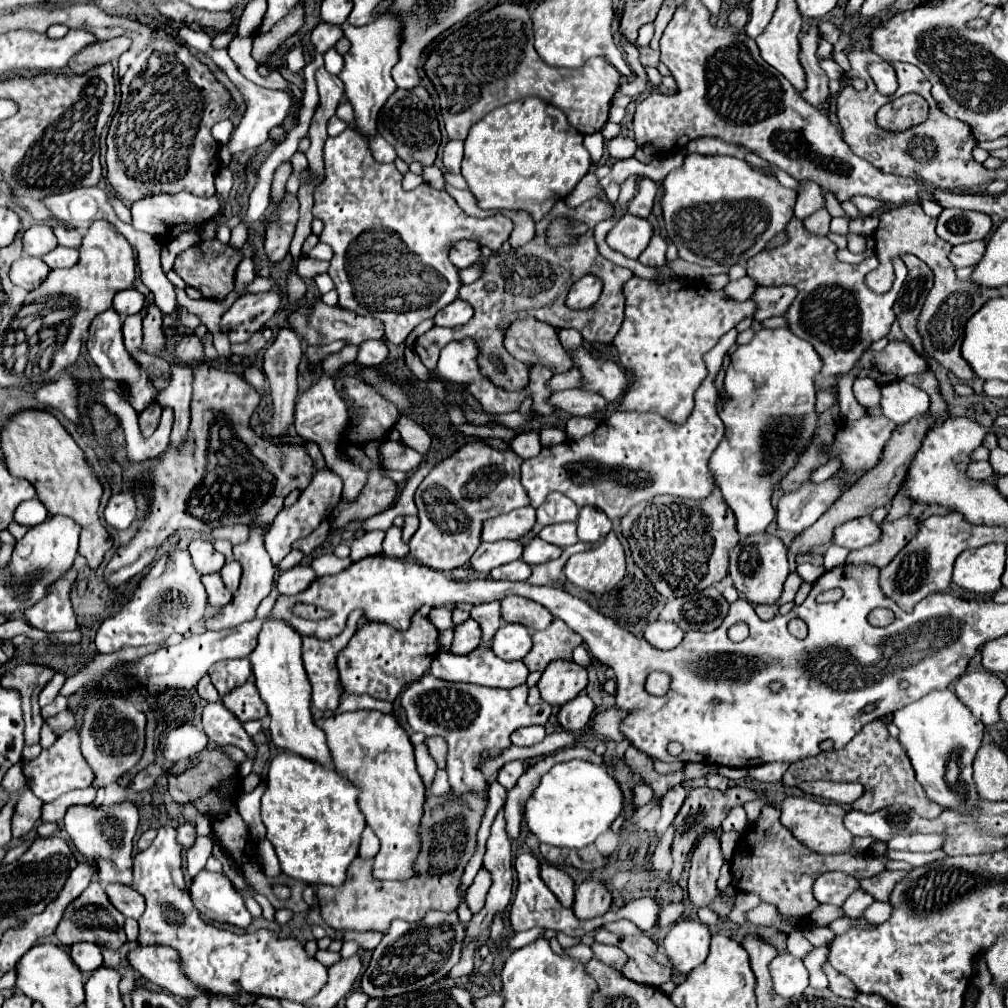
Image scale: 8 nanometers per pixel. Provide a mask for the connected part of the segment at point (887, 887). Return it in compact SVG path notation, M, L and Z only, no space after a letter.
M882 871L882 875L874 875L870 879L862 879L860 885L866 893L870 893L876 901L888 901L896 883L900 883L904 871Z

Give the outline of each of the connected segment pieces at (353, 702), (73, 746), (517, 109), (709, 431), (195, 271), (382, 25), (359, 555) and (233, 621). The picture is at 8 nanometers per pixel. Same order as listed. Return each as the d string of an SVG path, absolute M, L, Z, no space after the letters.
M344 695L338 709L336 711L325 711L324 717L332 716L333 713L344 713L344 711L356 711L356 709L374 709L374 711L382 711L382 713L390 713L392 711L392 703L390 701L382 701L382 699L374 699L370 695Z
M76 717L76 725L68 729L64 735L60 735L50 749L42 749L42 753L36 759L22 757L22 773L28 779L28 787L44 803L58 799L62 793L74 789L88 789L94 785L96 775L80 751L80 727L82 727L82 719Z
M524 97L490 111L484 119L470 127L464 143L462 177L482 209L522 209L528 211L534 221L540 221L558 199L564 199L576 187L576 183L588 173L590 163L588 151L582 147L582 135L574 131L564 111L544 99Z
M730 329L718 345L704 355L708 375L694 395L696 405L686 423L676 425L656 413L612 411L592 435L544 447L536 457L526 459L522 463L520 483L528 493L530 505L538 509L548 493L558 491L570 497L578 507L592 505L604 511L610 519L622 519L634 505L658 495L686 499L708 497L714 489L708 459L724 435L724 423L718 417L718 389L714 381L722 369L724 355L736 343L736 335L738 331Z
M202 239L198 245L192 245L182 255L178 255L174 263L174 271L186 281L188 287L198 287L202 297L222 301L234 289L236 267L242 259L246 258L255 259L255 247L249 240L242 249L235 249L232 245L226 245L218 239Z
M392 11L380 15L376 21L354 27L348 21L340 25L344 31L344 37L352 43L350 51L344 55L344 69L340 71L340 79L344 83L344 95L352 103L354 113L356 113L356 125L358 133L366 135L376 135L376 117L386 103L386 99L396 91L396 83L390 77L392 67L398 63L398 49L402 43L402 23L398 21L398 15Z
M368 531L364 537L356 539L356 541L350 545L350 547L352 547L350 559L352 559L352 561L358 561L358 559L364 559L364 557L368 557L368 555L380 553L382 539L384 539L384 531Z
M256 527L256 529L250 529L250 539L242 545L236 545L234 547L234 557L236 561L242 565L244 573L242 573L242 581L240 581L240 587L238 591L234 593L232 601L224 607L220 607L218 613L206 617L206 629L208 631L216 631L216 629L228 629L228 627L238 627L240 623L246 623L246 621L252 621L256 617L256 609L258 605L262 603L262 599L270 593L270 589L274 587L274 573L276 573L276 567L272 565L270 561L270 555L266 553L264 549L264 543L262 543L262 527Z

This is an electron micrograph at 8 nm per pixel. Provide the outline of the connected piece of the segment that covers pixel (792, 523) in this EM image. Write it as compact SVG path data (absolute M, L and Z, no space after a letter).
M832 477L820 485L806 481L800 491L784 495L778 503L778 527L786 531L802 531L812 525L840 497L840 487L842 483Z

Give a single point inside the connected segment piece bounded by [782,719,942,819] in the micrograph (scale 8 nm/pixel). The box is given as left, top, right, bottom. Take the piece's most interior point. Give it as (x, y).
(873, 758)

